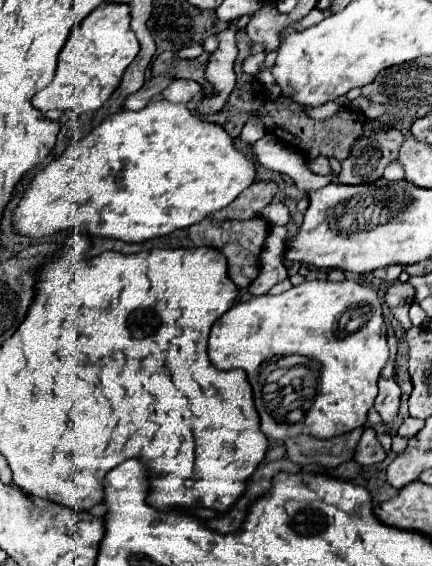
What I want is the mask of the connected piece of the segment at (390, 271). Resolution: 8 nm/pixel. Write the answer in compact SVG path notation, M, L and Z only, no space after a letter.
M393 265L393 267L387 267L387 269L377 269L373 275L379 277L379 279L385 279L385 281L389 281L389 283L393 283L393 281L397 281L397 277L399 277L401 271L403 271L403 267Z

